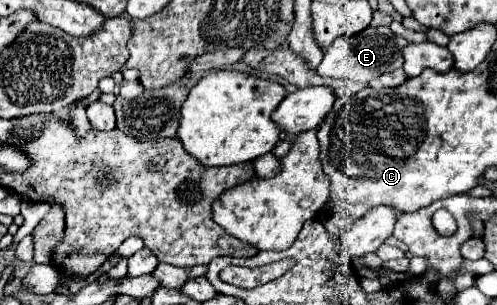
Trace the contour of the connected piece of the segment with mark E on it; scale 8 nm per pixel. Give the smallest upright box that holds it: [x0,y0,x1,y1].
[316,26,408,82]

